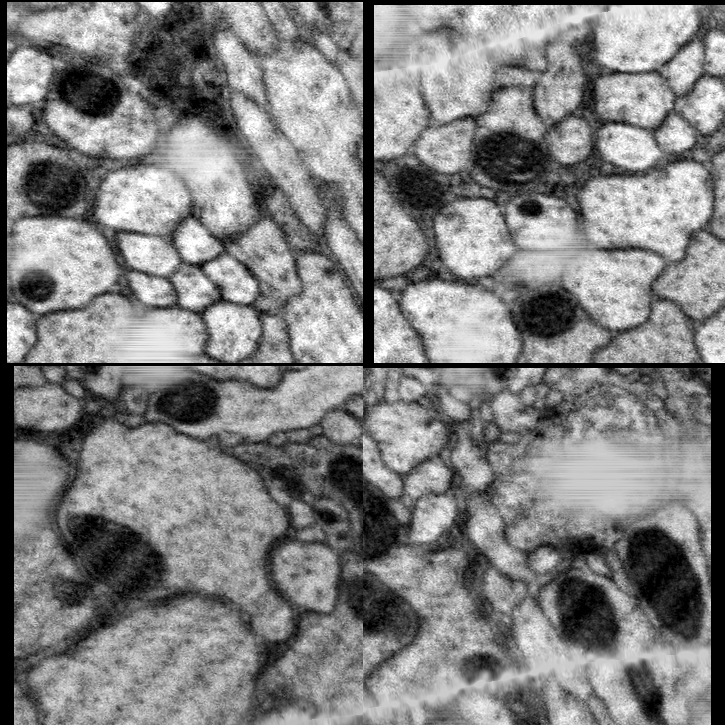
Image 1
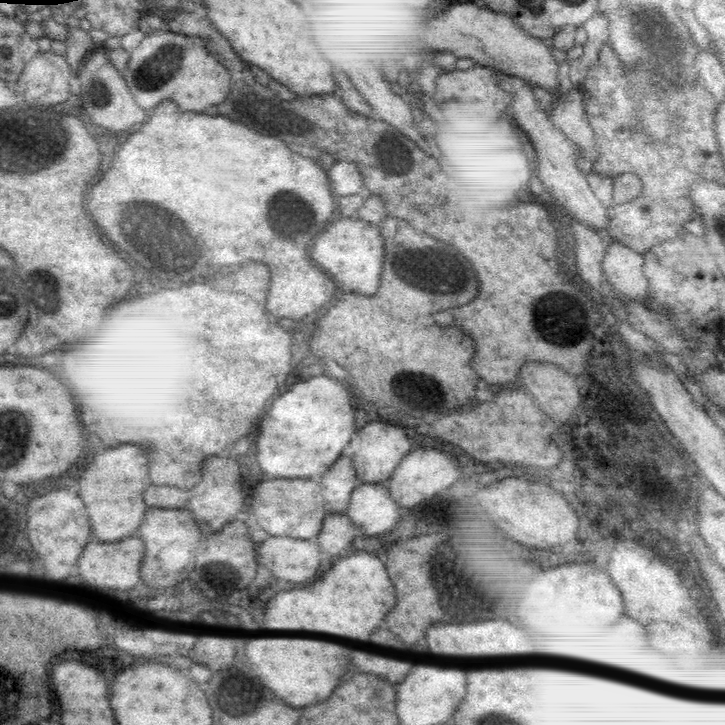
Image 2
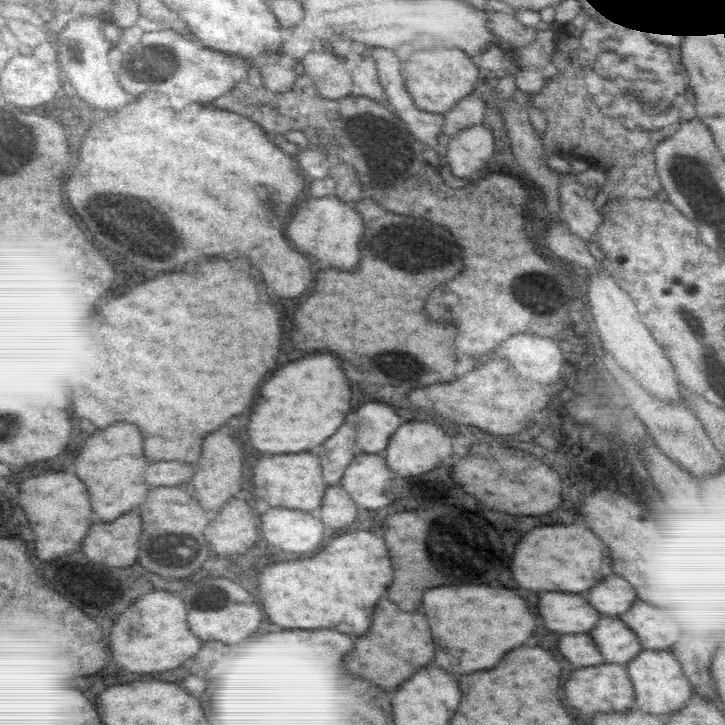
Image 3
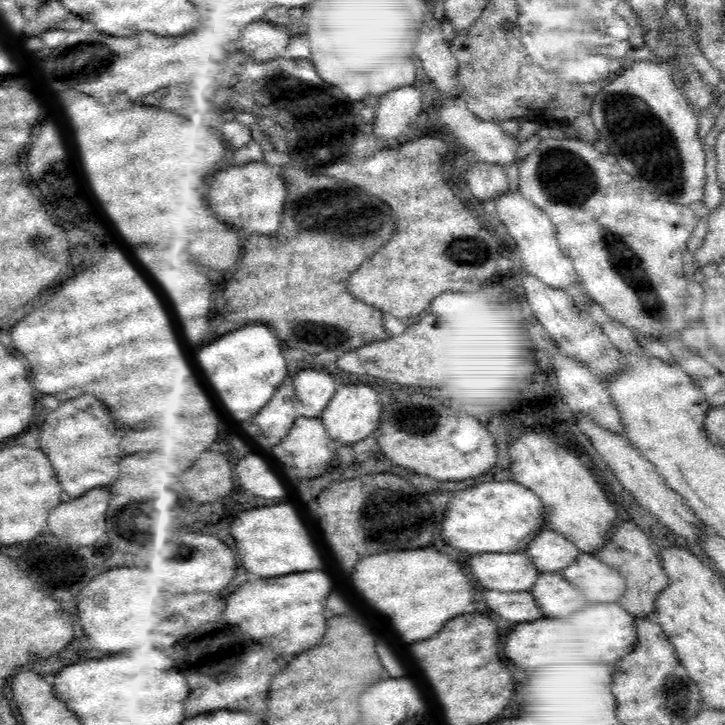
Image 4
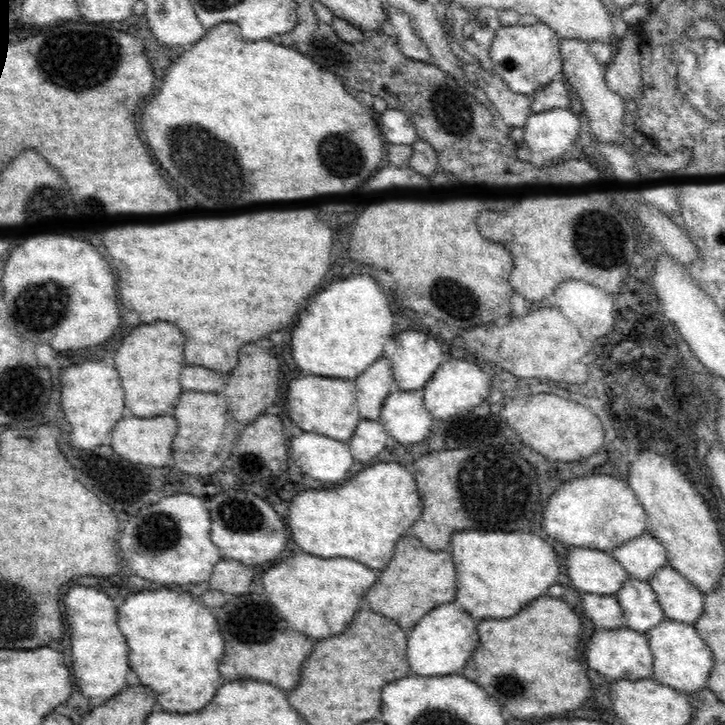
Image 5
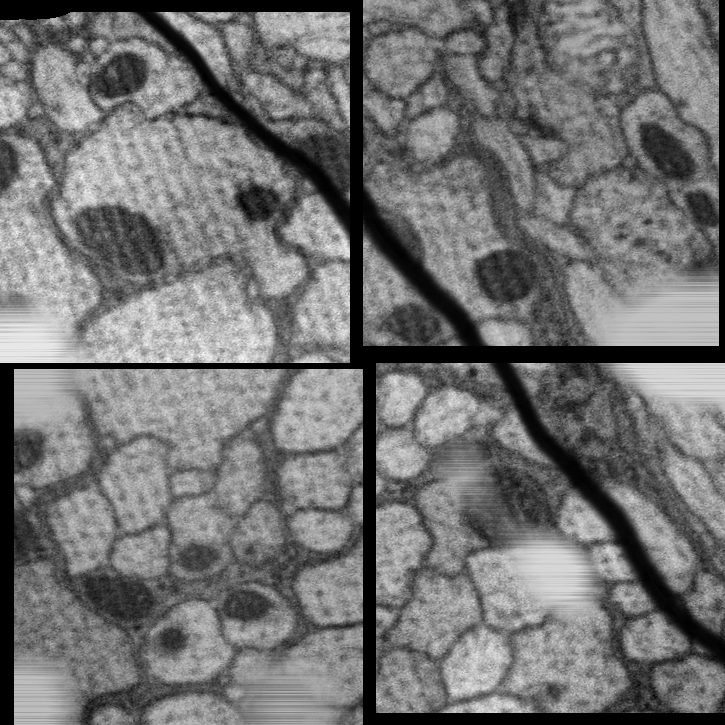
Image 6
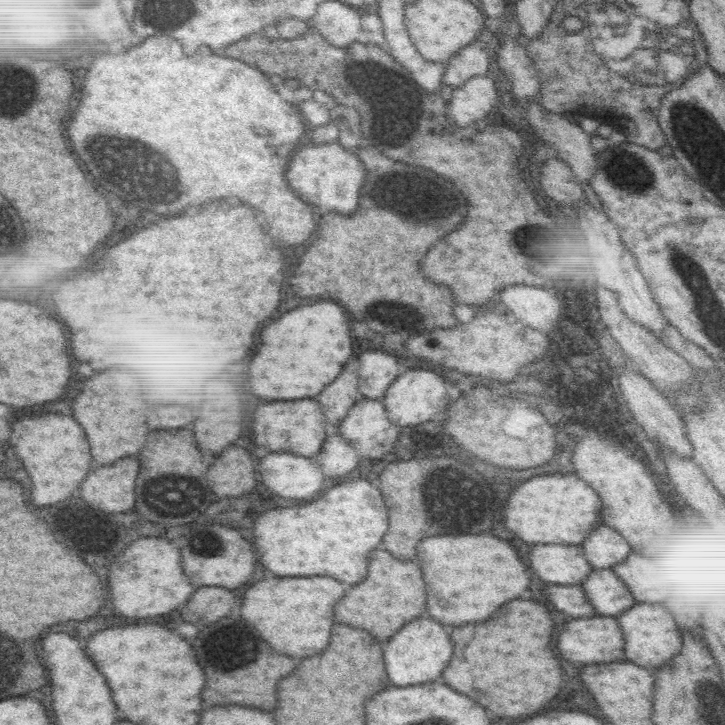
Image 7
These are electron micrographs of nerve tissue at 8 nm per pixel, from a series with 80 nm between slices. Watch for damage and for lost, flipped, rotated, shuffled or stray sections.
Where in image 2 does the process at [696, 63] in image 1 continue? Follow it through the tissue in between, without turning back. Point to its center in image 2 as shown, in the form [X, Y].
[337, 484]

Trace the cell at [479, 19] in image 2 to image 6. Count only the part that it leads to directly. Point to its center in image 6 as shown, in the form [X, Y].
[298, 20]

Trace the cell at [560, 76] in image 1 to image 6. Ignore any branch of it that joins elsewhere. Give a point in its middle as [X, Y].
[240, 483]

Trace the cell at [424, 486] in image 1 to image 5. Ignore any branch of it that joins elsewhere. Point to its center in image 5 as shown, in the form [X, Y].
[553, 96]

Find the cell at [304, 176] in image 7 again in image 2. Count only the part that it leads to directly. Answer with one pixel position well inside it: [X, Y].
[351, 250]

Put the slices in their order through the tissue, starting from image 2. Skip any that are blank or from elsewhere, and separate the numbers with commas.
2, 5, 6, 3, 7, 4, 1

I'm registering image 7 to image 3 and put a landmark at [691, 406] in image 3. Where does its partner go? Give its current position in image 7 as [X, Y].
[694, 363]

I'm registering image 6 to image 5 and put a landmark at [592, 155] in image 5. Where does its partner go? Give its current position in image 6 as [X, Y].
[485, 152]

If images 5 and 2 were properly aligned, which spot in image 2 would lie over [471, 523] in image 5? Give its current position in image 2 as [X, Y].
[441, 613]

